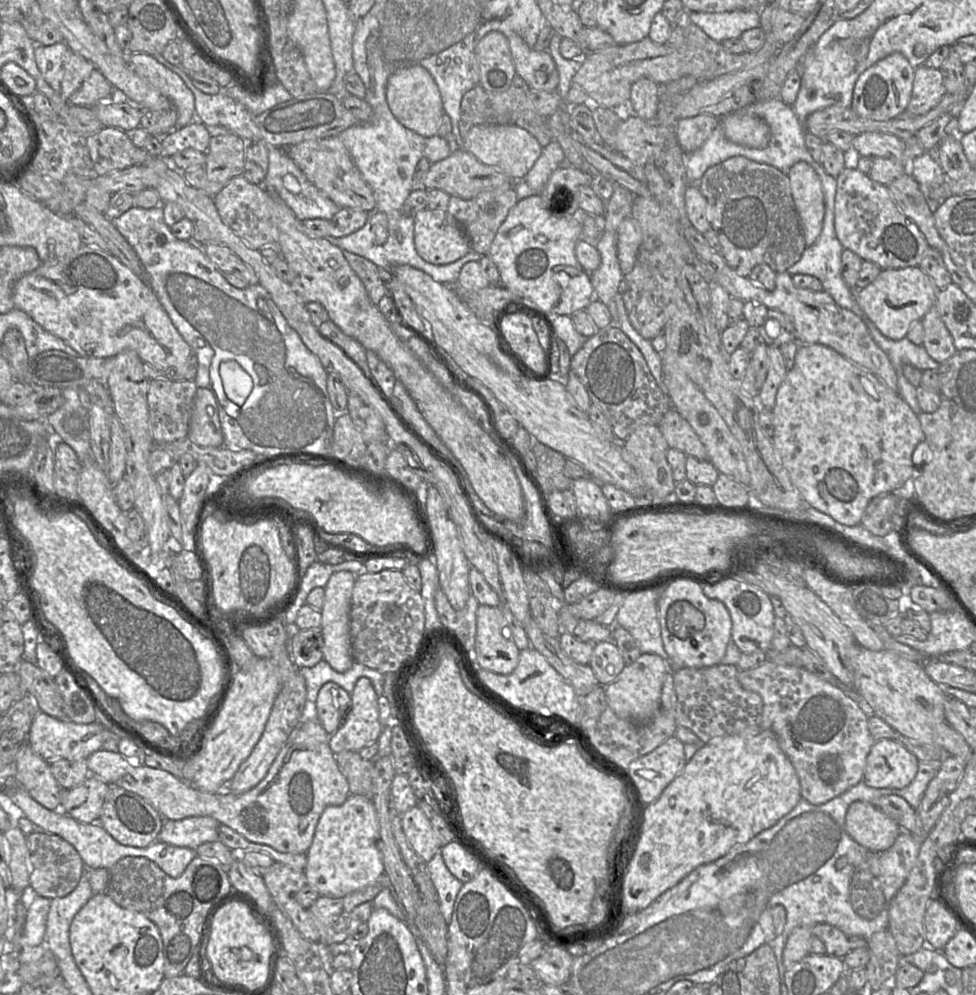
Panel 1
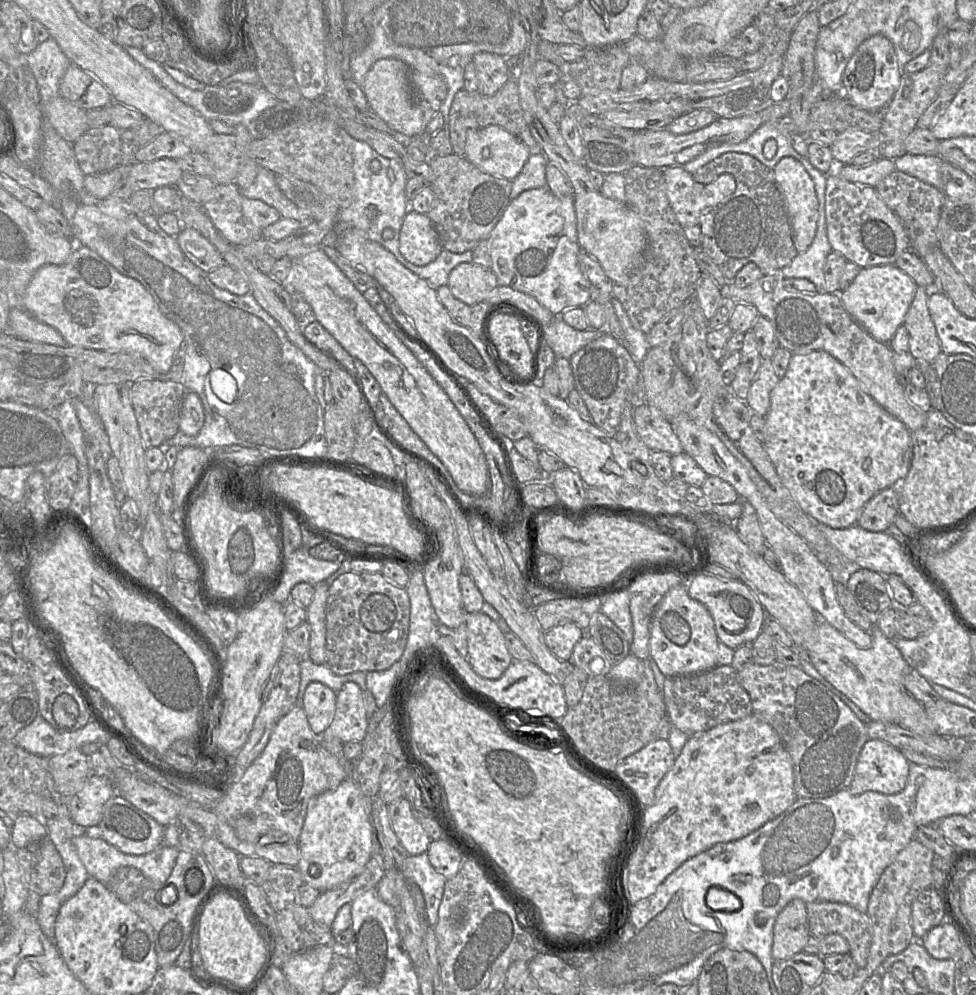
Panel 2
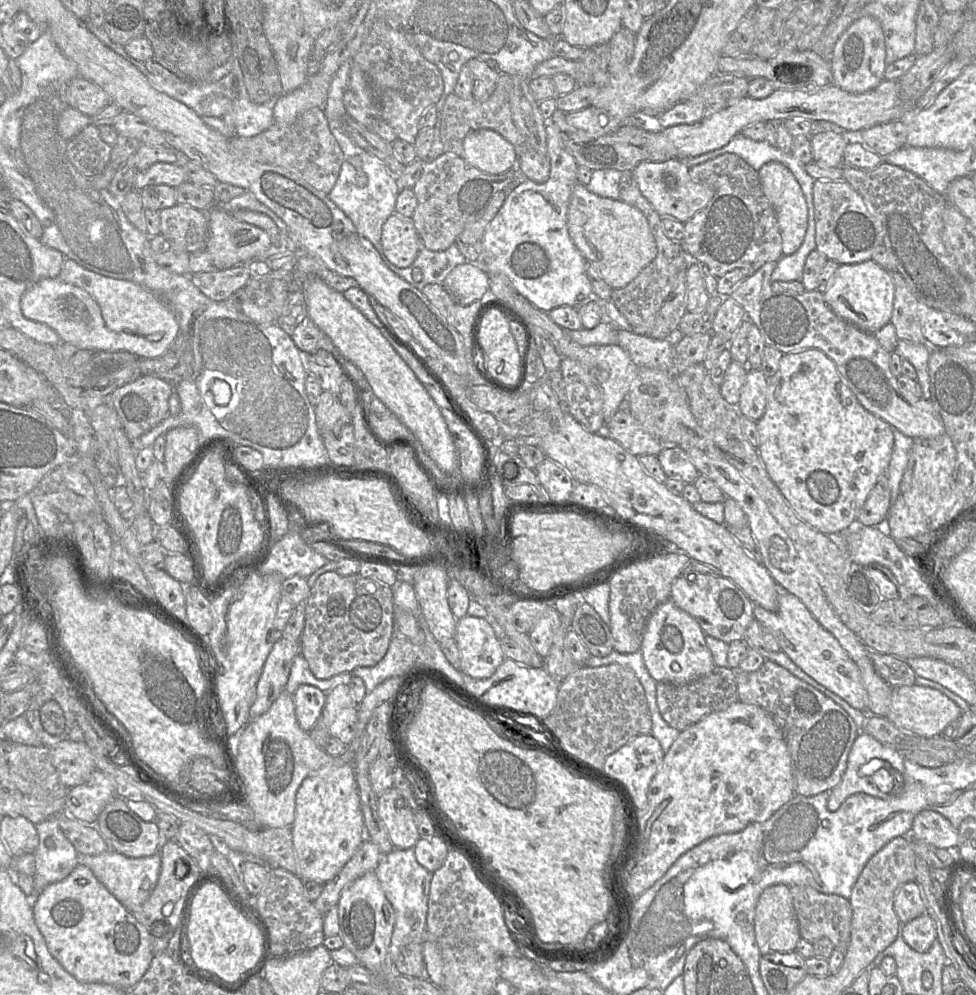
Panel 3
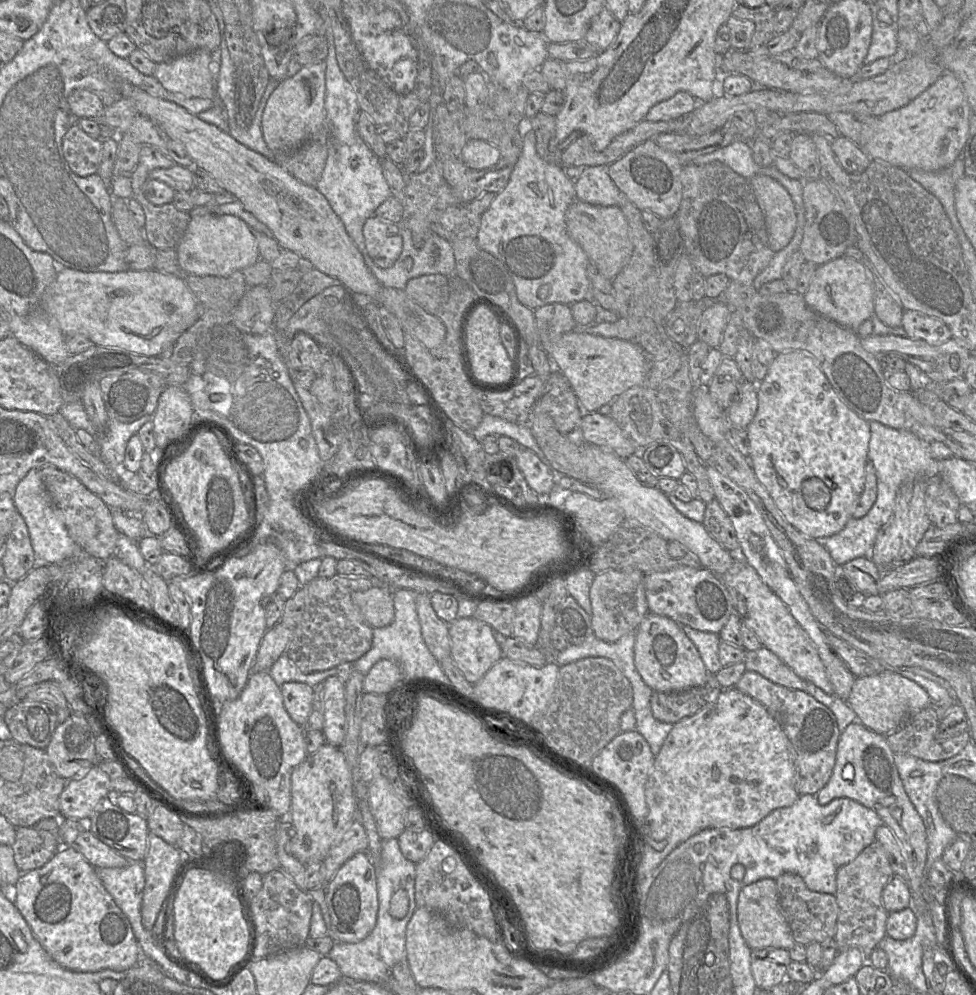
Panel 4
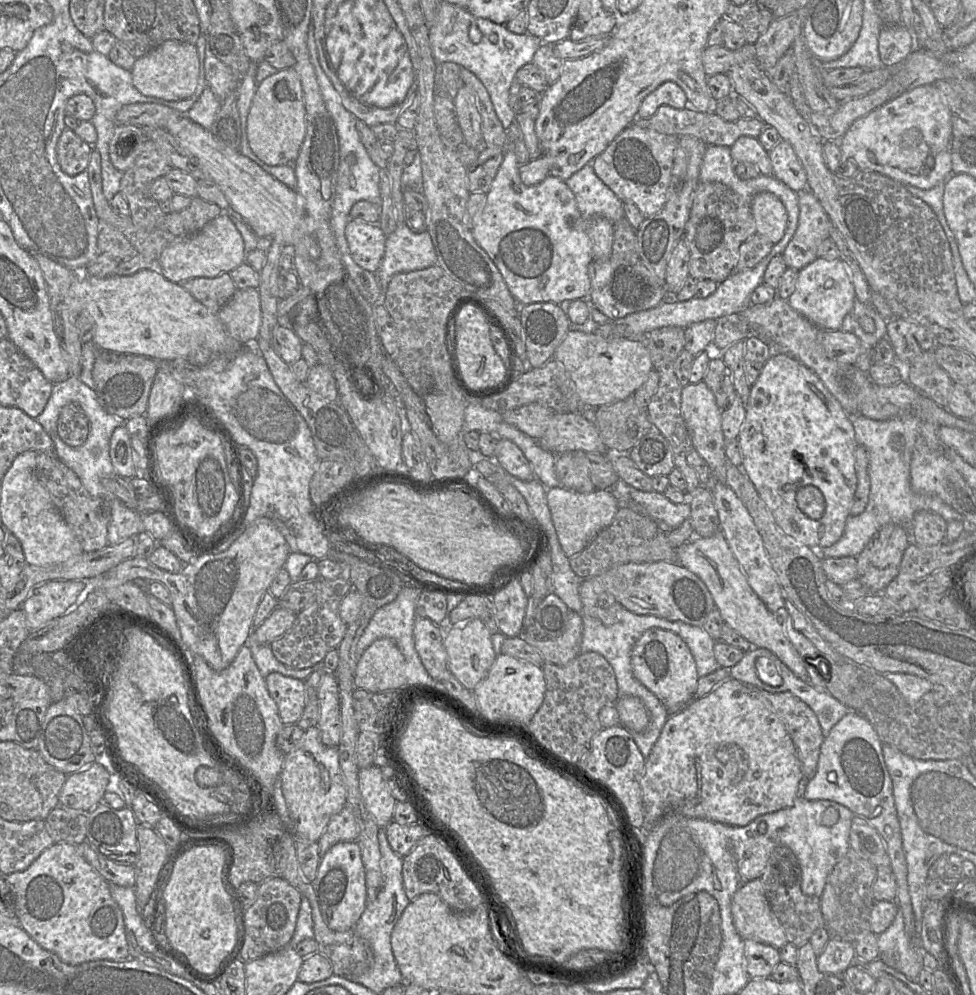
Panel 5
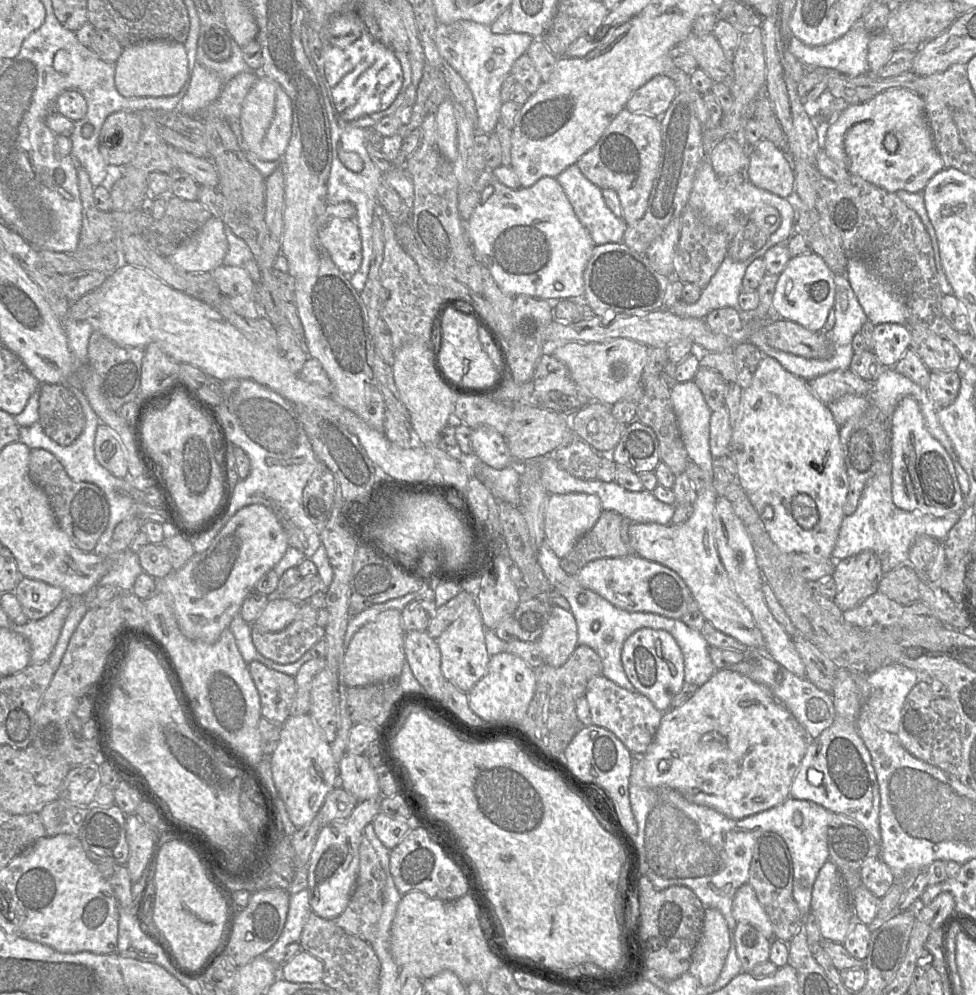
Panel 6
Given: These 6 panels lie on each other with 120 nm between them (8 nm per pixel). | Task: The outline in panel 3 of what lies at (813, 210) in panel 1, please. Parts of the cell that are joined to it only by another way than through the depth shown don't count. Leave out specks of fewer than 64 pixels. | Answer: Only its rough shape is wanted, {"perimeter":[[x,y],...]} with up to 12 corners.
{"perimeter":[[789,168],[758,174],[777,214],[783,254],[802,245],[808,207]]}

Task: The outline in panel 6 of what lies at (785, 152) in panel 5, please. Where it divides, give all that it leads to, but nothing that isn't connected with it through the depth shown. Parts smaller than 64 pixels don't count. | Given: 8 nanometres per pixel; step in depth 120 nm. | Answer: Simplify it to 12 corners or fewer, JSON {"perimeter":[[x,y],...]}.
{"perimeter":[[769,140],[749,148],[752,184],[782,198],[793,168]]}

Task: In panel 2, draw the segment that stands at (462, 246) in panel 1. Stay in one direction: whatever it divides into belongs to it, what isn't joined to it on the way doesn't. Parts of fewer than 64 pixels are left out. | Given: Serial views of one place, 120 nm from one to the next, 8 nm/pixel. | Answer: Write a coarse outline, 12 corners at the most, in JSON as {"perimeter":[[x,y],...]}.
{"perimeter":[[411,210],[398,241],[416,266],[444,250],[427,214]]}

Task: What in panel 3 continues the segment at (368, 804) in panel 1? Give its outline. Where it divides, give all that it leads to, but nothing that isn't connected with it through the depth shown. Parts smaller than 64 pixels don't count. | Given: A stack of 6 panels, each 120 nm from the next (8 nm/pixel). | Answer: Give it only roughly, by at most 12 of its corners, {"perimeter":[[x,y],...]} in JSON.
{"perimeter":[[353,765],[303,780],[291,826],[302,880],[327,883],[363,842]]}

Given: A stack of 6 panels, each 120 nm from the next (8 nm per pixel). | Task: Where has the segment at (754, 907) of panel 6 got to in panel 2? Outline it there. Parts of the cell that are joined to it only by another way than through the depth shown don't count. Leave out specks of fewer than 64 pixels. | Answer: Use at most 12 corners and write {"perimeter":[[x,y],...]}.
{"perimeter":[[794,899],[775,920],[774,959],[803,952],[810,937],[806,903]]}

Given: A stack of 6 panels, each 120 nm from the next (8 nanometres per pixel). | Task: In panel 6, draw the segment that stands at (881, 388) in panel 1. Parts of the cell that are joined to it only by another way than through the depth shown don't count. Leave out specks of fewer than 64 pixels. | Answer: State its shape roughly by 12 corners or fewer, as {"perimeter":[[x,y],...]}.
{"perimeter":[[770,356],[742,391],[737,482],[785,553],[832,558],[839,429]]}

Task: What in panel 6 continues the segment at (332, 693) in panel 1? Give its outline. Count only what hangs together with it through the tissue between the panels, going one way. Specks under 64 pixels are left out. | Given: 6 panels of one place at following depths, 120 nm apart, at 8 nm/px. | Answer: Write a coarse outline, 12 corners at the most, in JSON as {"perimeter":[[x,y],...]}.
{"perimeter":[[258,661],[248,664],[261,715],[283,724],[291,715],[295,677]]}

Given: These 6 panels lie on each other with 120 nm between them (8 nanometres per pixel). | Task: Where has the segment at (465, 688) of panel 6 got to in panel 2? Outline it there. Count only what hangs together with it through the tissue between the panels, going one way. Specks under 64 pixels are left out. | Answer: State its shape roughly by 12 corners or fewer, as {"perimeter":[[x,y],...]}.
{"perimeter":[[467,614],[472,669],[500,678],[514,660],[496,622]]}

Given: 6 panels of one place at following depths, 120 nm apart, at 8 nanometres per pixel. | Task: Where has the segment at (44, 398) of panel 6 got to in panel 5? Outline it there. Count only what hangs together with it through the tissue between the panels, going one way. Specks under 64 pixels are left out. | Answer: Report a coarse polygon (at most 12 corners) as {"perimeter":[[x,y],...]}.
{"perimeter":[[76,403],[64,406],[57,436],[71,447],[83,445],[88,419]]}

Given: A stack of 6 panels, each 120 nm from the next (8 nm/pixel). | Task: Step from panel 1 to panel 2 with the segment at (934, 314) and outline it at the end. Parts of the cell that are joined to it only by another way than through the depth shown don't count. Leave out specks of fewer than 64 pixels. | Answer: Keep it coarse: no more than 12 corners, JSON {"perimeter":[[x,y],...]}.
{"perimeter":[[917,287],[902,326],[909,350],[931,363],[941,352],[928,310],[931,290]]}

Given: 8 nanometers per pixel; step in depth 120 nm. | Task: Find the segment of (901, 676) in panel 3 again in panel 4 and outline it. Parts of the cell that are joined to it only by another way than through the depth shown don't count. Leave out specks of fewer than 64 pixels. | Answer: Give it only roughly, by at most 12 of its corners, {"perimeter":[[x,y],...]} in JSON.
{"perimeter":[[827,630],[826,638],[856,678],[887,670],[879,660]]}

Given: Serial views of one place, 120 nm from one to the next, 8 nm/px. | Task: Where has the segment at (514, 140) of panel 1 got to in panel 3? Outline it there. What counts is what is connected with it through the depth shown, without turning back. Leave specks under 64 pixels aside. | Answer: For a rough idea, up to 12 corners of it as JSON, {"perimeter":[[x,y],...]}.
{"perimeter":[[490,129],[468,134],[461,157],[488,174],[517,167],[513,145]]}

